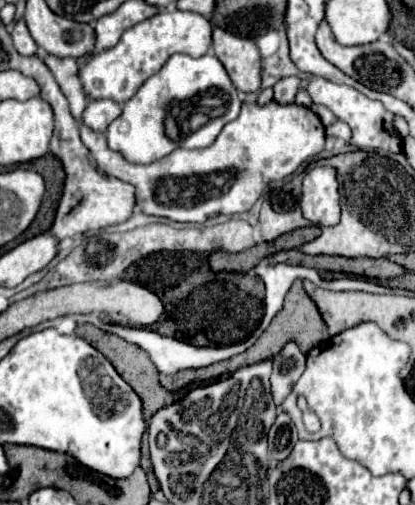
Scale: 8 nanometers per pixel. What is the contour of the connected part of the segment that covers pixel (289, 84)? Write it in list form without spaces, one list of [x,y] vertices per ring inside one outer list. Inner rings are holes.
[[[283,77],[273,87],[273,91],[275,91],[275,97],[273,99],[277,103],[281,103],[281,105],[293,103],[297,89],[299,89],[299,77]]]

